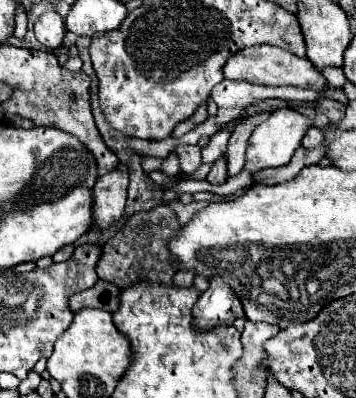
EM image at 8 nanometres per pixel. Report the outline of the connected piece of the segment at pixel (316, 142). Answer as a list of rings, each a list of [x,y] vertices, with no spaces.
[[[312,126],[312,128],[308,130],[308,134],[304,136],[304,140],[302,140],[302,146],[304,146],[306,150],[312,150],[312,148],[316,148],[316,146],[320,146],[320,144],[322,144],[322,132],[320,132],[320,128]]]

